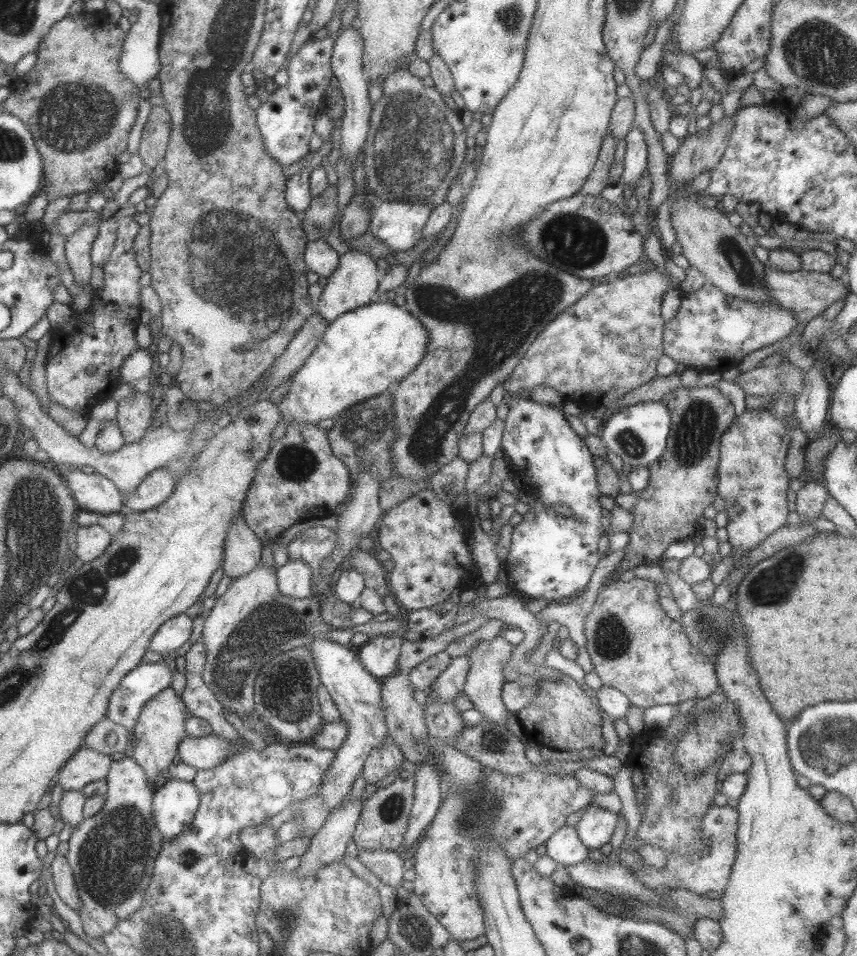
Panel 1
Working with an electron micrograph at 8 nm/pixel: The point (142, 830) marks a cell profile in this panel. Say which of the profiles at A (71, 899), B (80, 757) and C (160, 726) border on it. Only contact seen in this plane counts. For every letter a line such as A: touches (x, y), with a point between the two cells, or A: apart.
A: touches (73, 882)
B: touches (108, 769)
C: touches (142, 770)

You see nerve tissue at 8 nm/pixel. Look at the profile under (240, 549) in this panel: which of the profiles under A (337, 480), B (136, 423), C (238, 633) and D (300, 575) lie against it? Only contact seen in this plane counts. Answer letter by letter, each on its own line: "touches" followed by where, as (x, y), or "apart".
A: touches (249, 528)
B: apart
C: touches (246, 573)
D: apart

